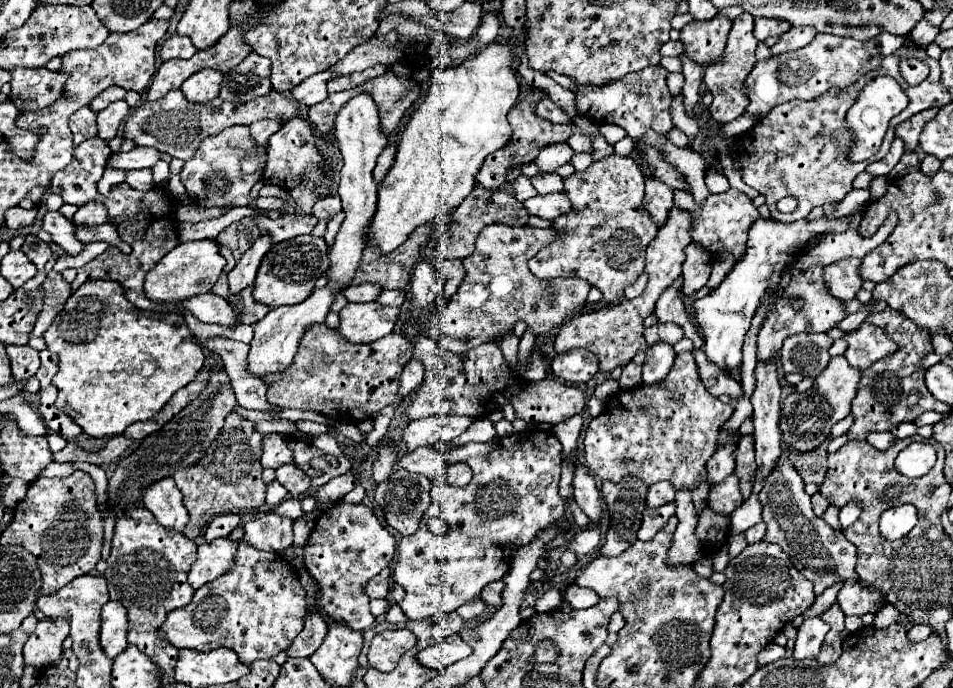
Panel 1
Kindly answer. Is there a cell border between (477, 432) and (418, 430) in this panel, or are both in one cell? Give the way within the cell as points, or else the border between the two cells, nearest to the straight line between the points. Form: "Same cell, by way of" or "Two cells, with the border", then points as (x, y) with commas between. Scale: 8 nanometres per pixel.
Two cells, with the border (435, 446), (438, 443), (452, 442), (456, 437), (465, 433), (466, 429), (469, 429), (469, 426), (475, 421), (475, 418)

